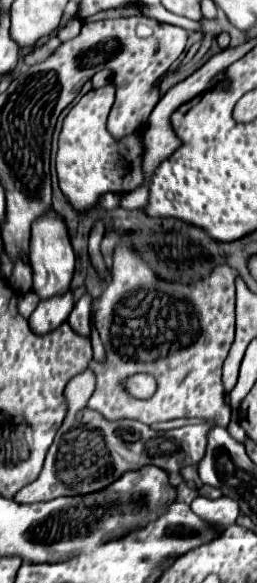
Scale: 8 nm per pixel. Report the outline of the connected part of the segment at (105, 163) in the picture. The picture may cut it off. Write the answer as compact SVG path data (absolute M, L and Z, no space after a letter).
M111 83L85 93L67 113L59 133L59 151L55 163L57 177L61 181L61 191L67 195L71 205L81 211L97 205L97 199L107 191L129 193L143 183L141 133L133 133L123 141L117 141L105 127L107 111L111 109L111 95L115 95L115 87Z

